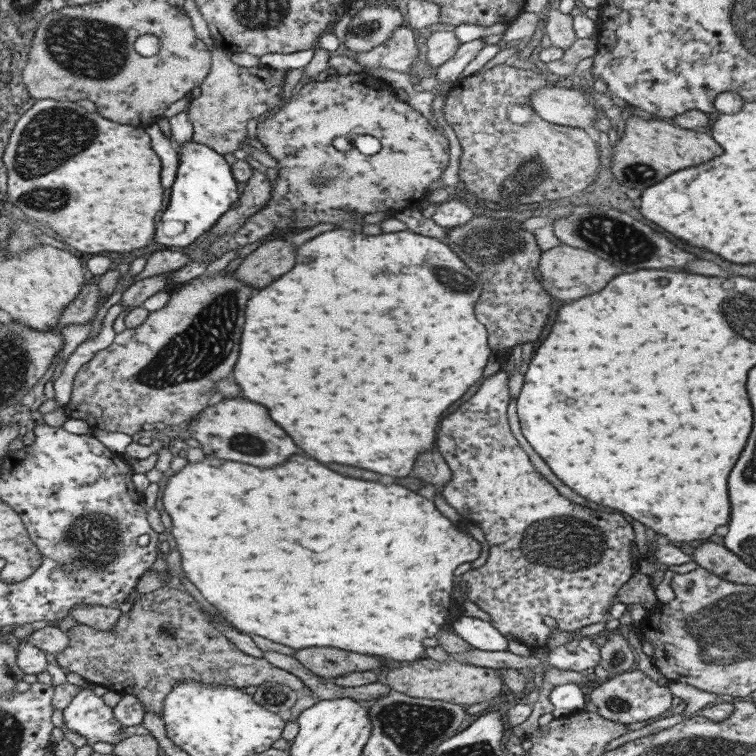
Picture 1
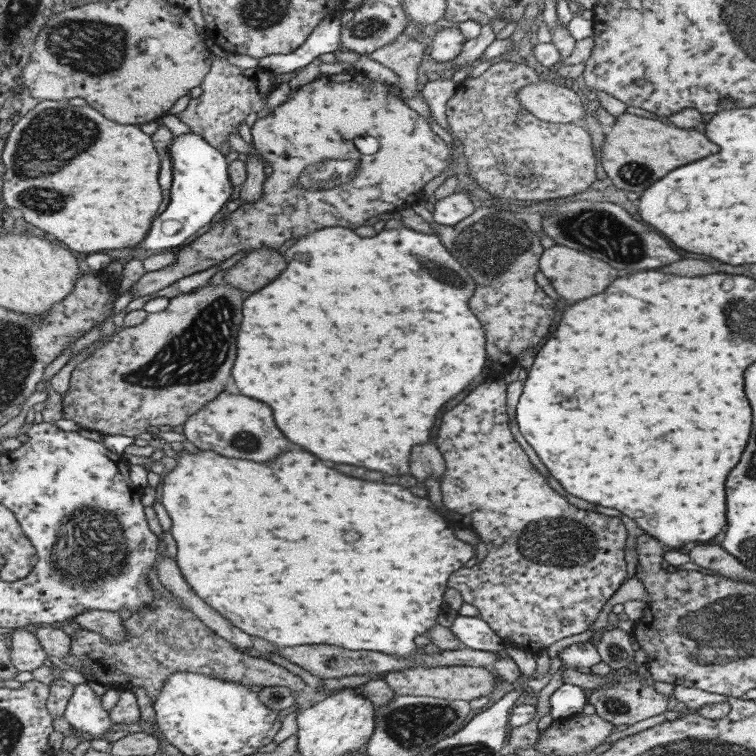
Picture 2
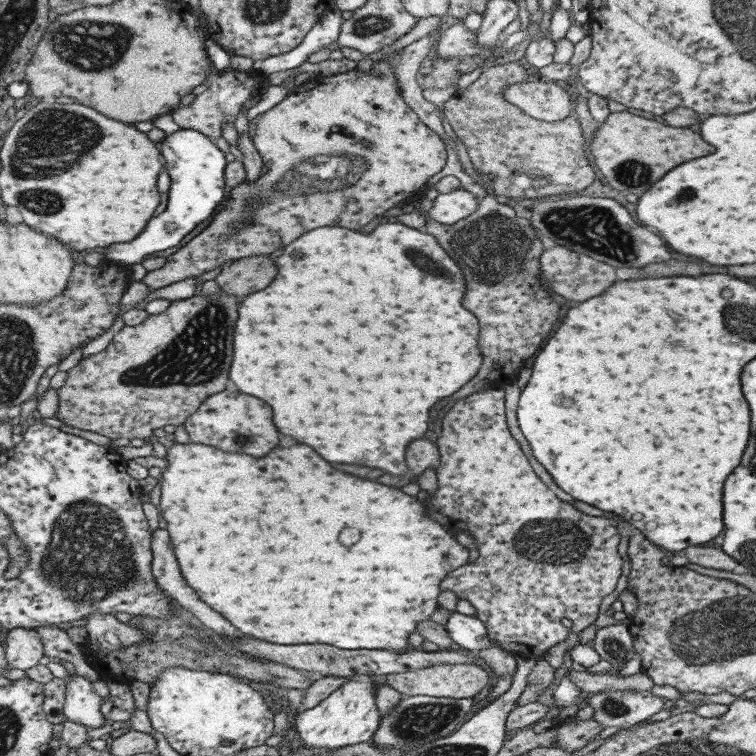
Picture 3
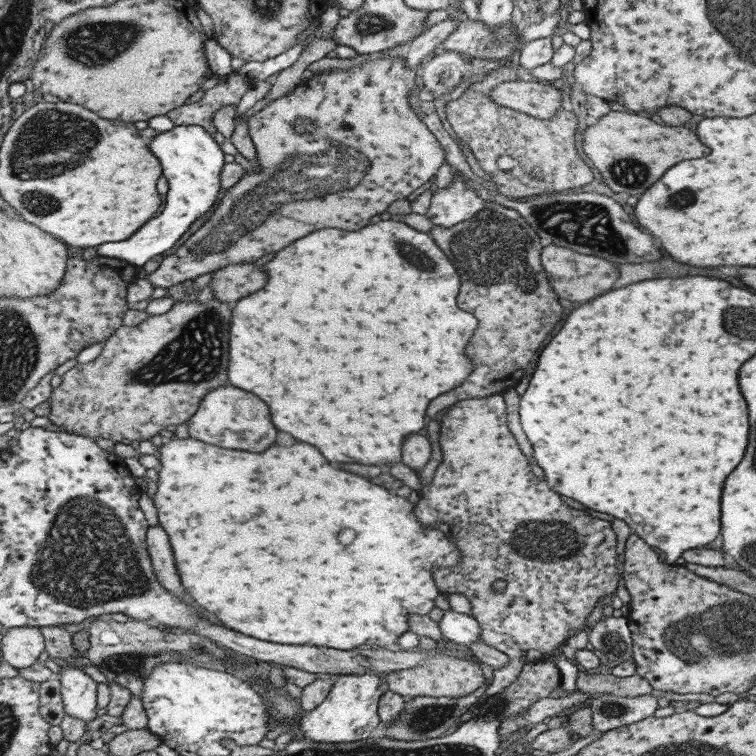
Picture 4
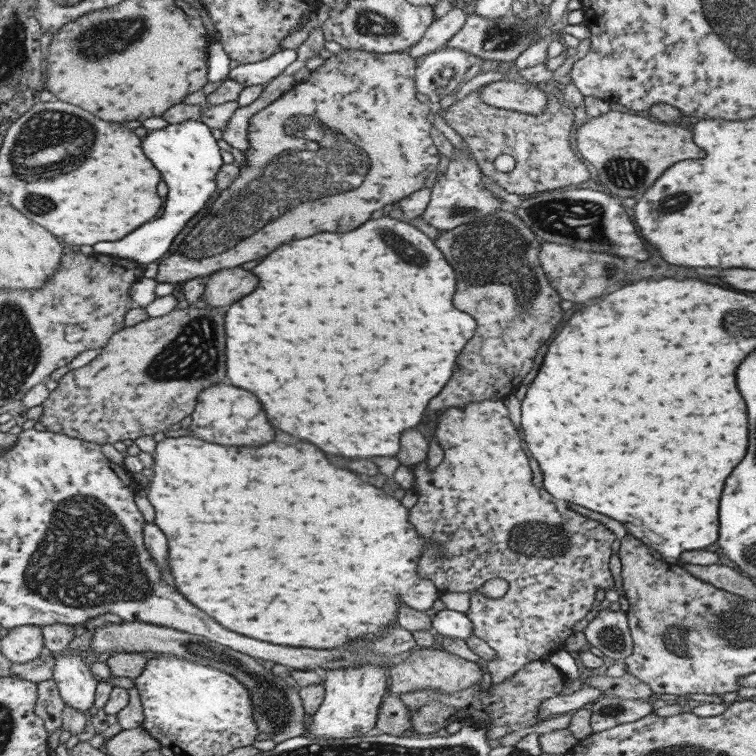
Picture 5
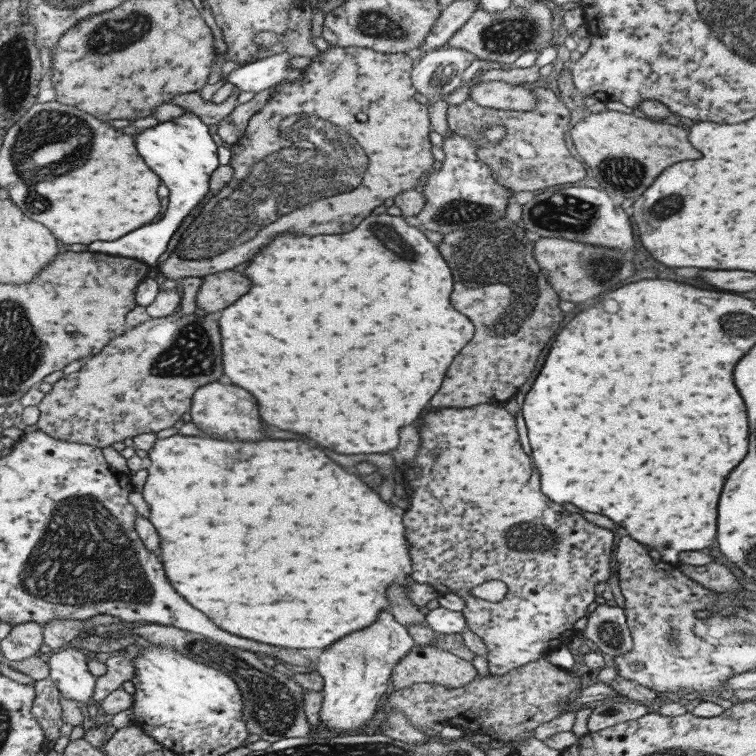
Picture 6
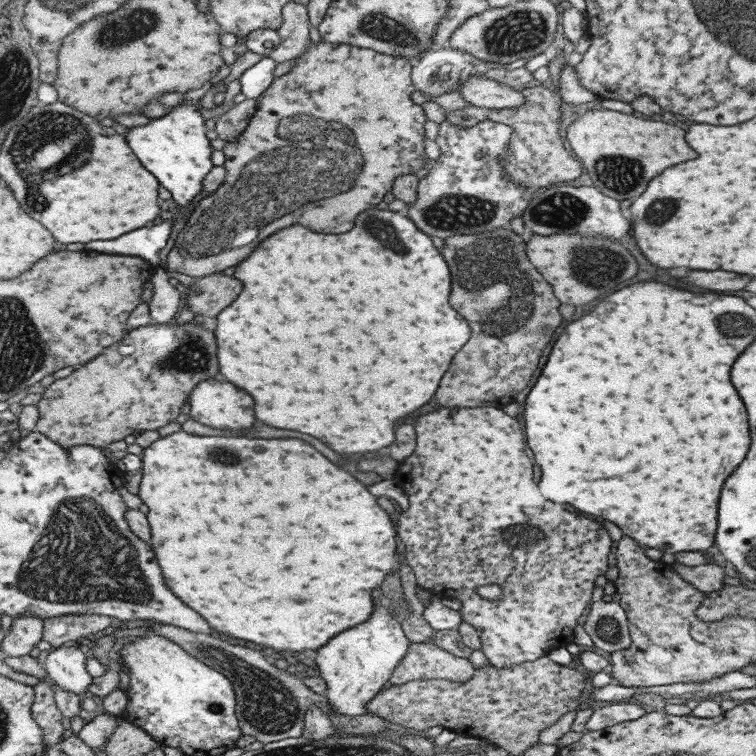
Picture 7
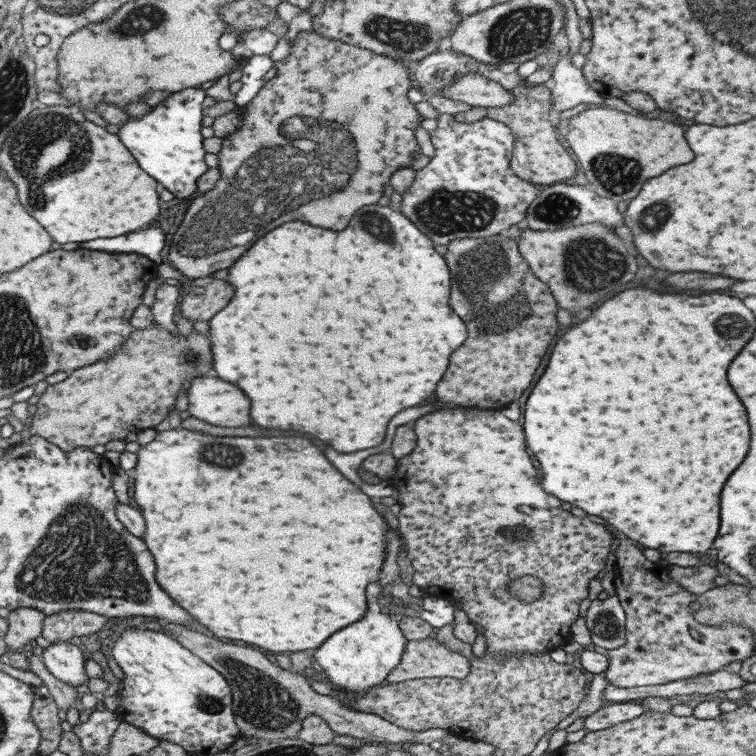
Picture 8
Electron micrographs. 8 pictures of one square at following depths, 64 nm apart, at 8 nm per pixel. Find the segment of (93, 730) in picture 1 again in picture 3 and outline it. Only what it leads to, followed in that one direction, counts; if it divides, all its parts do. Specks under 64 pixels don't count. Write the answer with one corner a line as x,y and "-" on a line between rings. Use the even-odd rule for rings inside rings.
77,674
69,676
65,683
65,702
62,713
64,718
83,728
99,728
104,725
104,719
99,713
102,699
95,694
91,682

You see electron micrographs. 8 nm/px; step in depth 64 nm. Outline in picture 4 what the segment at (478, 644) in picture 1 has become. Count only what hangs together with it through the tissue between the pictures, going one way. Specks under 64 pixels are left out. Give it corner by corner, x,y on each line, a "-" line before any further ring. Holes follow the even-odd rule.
451,609
443,611
441,619
436,622
443,637
447,640
468,647
475,641
481,641
478,638
479,625
469,614
458,613

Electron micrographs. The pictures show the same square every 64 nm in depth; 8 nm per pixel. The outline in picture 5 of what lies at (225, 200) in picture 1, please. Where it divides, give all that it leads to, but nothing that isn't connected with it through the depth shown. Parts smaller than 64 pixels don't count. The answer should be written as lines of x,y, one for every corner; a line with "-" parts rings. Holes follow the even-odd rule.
187,119
182,123
168,124
164,128
149,131
141,140
140,147
147,160
159,171
163,182
167,184
167,202
163,206
161,216
153,222
135,228
129,236
117,242
99,242
93,244
93,250
99,254
109,254
117,258
127,259
140,265
158,260
169,251
169,246
182,231
185,223
197,212
206,207
206,203
215,195
215,175
219,170
221,155
219,147
209,128
201,121

